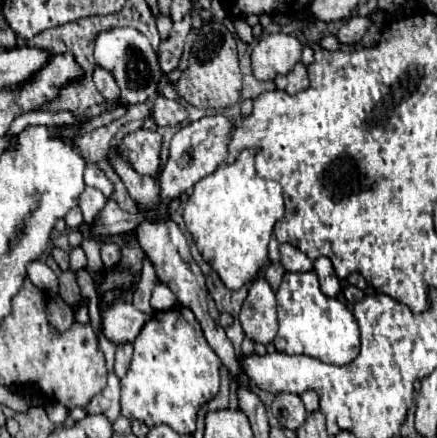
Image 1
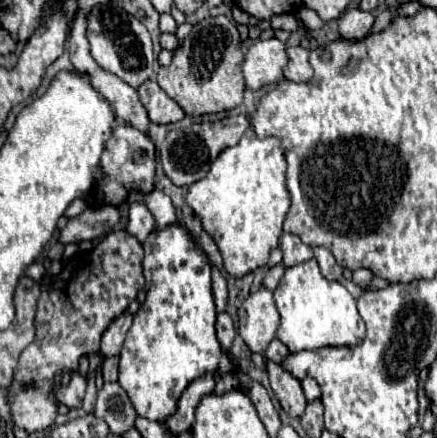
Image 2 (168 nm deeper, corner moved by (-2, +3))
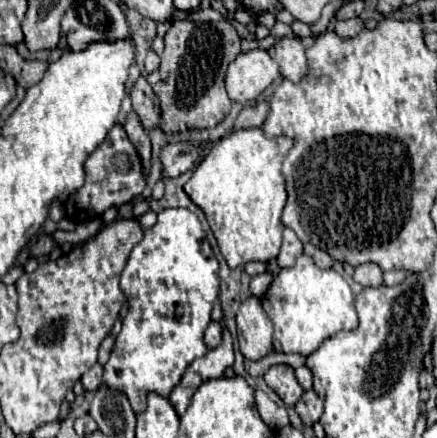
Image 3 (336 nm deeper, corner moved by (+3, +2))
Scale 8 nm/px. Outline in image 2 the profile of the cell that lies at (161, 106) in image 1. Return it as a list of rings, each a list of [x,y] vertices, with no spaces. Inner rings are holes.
[[[145,81],[137,89],[137,93],[153,123],[169,125],[169,123],[177,123],[185,117],[183,109],[171,97],[167,97],[167,93],[157,85],[157,81]]]

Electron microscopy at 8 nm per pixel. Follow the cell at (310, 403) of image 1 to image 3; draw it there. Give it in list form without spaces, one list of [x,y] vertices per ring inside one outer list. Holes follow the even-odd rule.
[[[300,366],[300,368],[296,368],[294,372],[296,372],[296,378],[298,378],[300,386],[302,386],[304,390],[312,390],[312,374],[310,374],[310,370],[308,370],[306,366]]]

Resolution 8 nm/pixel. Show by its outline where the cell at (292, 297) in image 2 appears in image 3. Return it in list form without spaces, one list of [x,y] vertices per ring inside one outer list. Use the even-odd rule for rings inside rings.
[[[302,254],[292,268],[282,268],[268,292],[262,296],[262,306],[274,322],[274,350],[312,354],[318,344],[342,330],[356,330],[358,316],[354,310],[354,296],[348,282],[336,270],[322,270],[314,260]]]

